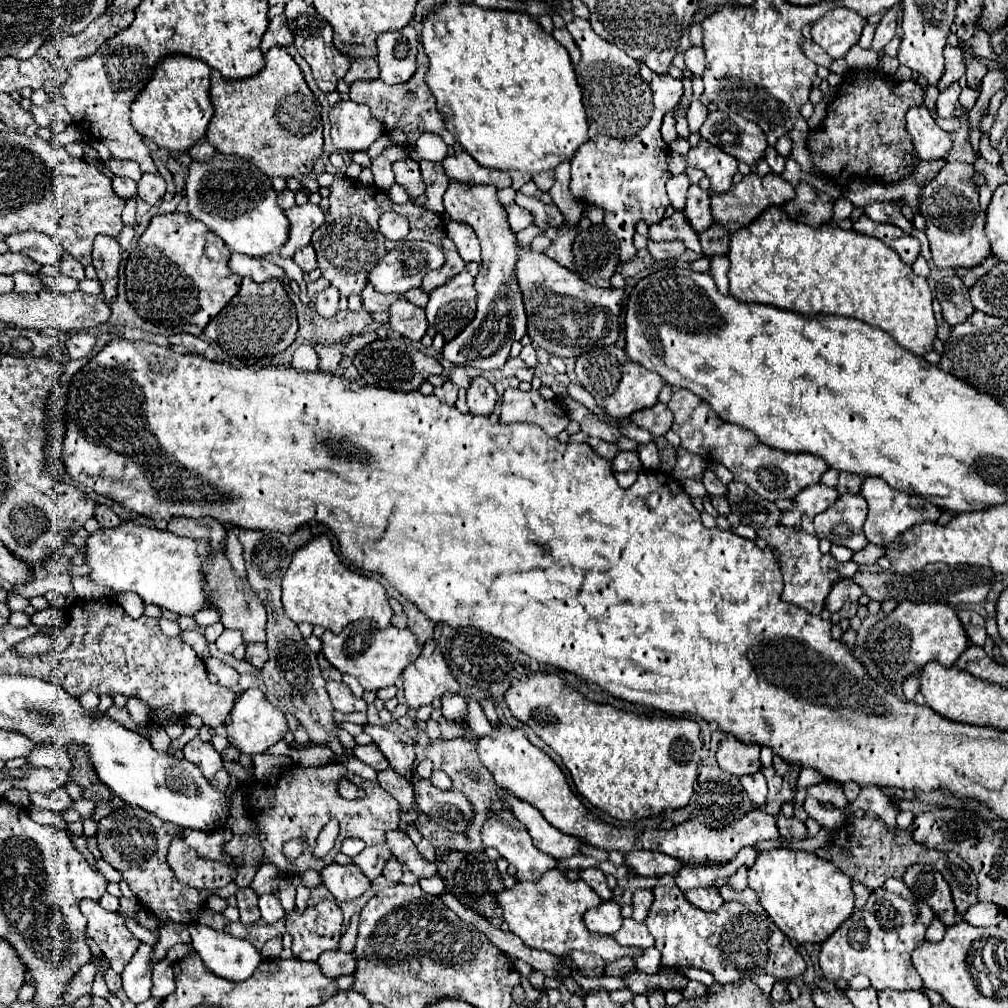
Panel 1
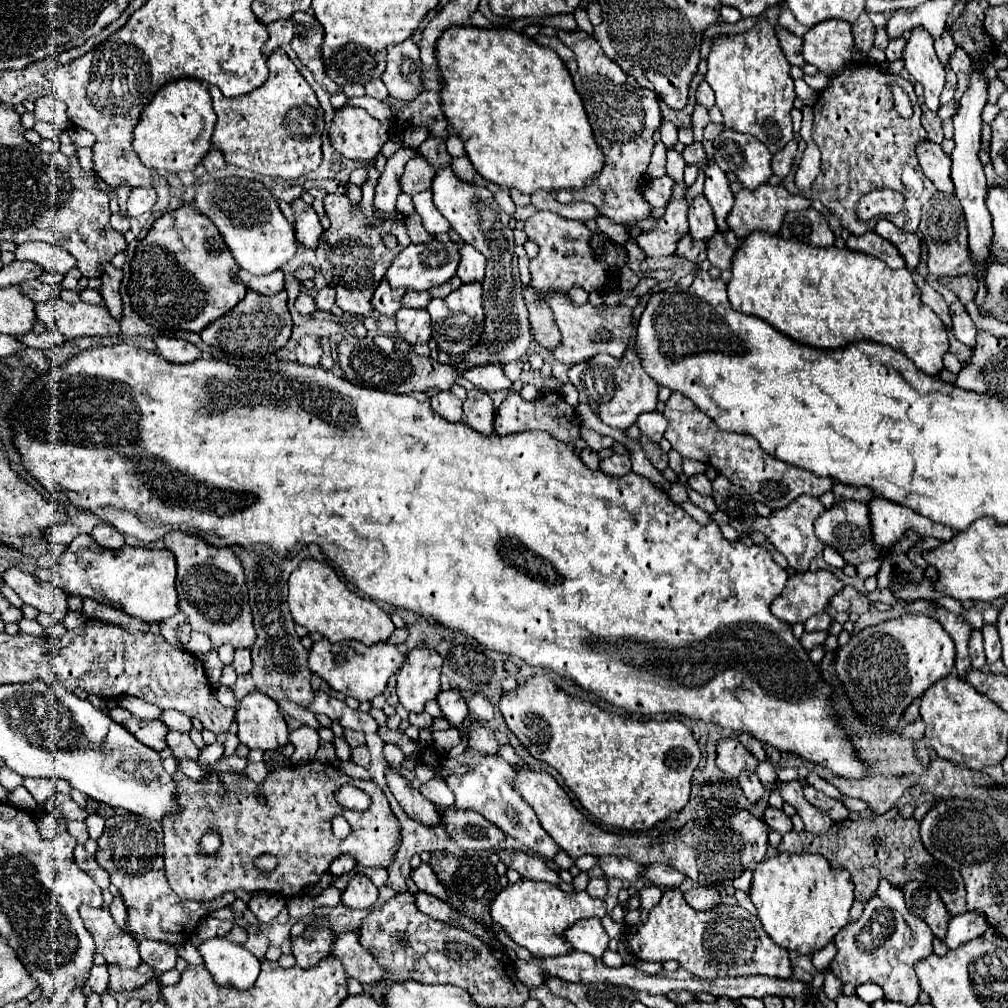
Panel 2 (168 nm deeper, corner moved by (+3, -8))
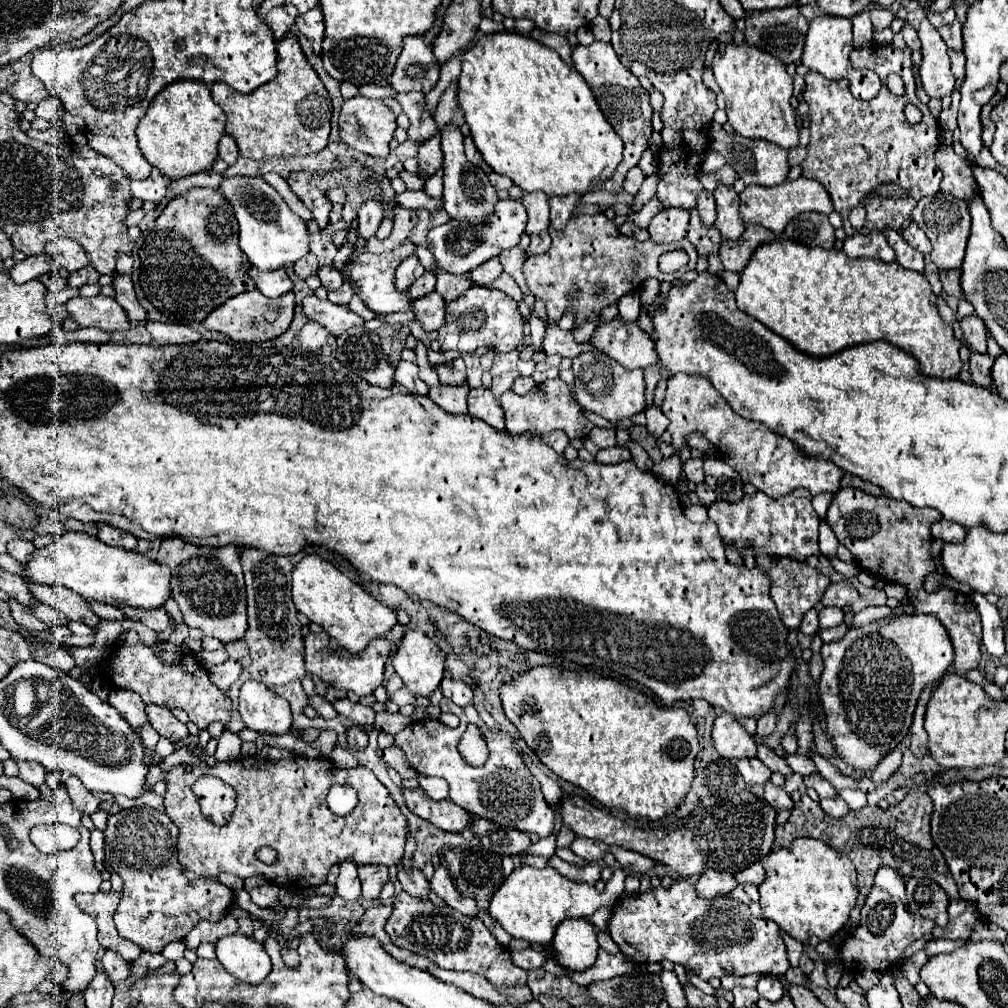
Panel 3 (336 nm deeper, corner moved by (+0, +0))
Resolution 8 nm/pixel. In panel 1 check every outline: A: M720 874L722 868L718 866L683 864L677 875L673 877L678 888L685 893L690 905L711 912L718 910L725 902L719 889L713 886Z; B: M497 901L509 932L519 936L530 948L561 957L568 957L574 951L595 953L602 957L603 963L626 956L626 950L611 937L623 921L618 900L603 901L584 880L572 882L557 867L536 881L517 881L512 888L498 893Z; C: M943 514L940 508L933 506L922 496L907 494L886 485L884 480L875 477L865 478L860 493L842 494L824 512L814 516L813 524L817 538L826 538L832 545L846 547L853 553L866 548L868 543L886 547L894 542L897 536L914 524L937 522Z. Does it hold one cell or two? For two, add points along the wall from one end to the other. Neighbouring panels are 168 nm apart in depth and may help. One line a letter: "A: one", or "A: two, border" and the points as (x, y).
A: two, border (712, 886), (694, 887), (685, 893)
B: two, border (602, 900), (583, 914), (583, 924), (592, 932), (610, 937)
C: two, border (861, 492), (867, 507), (863, 528), (865, 537), (869, 542)

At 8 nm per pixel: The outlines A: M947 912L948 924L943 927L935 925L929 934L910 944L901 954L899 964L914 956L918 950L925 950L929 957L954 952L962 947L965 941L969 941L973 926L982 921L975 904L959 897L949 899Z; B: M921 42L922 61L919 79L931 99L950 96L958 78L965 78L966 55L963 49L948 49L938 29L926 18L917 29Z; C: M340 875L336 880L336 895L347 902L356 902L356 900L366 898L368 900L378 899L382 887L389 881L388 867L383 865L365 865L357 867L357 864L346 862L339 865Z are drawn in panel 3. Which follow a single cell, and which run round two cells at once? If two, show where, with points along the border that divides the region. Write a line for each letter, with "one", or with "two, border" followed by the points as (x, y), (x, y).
A: two, border (964, 941), (962, 939), (936, 938), (931, 940), (925, 946), (925, 949)
B: two, border (949, 49), (946, 52), (950, 63), (950, 70), (956, 79)
C: two, border (357, 867), (356, 871), (362, 896)

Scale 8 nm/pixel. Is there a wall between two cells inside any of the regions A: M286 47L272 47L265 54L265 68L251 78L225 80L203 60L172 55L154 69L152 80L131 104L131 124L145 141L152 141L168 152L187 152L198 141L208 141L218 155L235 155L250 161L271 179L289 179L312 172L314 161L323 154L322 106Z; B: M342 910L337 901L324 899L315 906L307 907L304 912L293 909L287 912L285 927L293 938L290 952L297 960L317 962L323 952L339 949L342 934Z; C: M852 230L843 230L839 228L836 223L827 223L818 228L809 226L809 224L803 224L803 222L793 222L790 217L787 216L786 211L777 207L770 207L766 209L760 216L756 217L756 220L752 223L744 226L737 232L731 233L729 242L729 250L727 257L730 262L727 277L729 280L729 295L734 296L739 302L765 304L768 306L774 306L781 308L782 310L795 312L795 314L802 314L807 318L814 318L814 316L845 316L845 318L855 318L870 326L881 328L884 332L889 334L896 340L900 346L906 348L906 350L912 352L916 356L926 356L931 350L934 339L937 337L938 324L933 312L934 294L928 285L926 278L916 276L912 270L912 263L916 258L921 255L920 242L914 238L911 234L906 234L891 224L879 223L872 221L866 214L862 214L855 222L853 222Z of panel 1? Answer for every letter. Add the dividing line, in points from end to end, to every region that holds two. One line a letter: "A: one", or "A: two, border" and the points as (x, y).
A: two, border (212, 70), (209, 78), (209, 93), (214, 111), (208, 122), (204, 139)
B: one
C: two, border (853, 229), (877, 237), (910, 265)

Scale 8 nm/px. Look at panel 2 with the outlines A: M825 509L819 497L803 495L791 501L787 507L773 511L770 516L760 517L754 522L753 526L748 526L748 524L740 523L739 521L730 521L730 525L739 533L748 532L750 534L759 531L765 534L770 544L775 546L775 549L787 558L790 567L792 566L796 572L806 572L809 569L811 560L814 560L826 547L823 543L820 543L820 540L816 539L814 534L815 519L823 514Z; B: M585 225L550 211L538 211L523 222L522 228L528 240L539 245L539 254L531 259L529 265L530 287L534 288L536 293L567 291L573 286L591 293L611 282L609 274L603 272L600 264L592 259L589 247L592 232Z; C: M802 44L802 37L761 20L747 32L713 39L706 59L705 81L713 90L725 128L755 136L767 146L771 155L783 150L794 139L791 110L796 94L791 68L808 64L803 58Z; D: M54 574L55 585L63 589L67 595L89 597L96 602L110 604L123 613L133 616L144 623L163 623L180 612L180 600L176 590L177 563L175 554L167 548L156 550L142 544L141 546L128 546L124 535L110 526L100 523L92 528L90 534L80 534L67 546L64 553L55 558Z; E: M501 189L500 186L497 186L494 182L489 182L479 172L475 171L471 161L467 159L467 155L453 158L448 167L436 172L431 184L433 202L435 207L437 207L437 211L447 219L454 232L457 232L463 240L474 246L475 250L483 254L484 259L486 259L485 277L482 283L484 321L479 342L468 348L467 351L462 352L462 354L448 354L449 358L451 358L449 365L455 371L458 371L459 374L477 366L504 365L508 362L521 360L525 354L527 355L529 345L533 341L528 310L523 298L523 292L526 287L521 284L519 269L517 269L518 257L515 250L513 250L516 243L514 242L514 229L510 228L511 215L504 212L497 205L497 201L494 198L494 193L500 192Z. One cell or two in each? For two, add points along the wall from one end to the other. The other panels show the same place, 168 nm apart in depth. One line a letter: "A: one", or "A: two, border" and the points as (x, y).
A: one
B: one
C: two, border (776, 27), (775, 35), (782, 52), (792, 65)
D: two, border (89, 535), (104, 547), (111, 549), (117, 549), (125, 544)
E: two, border (449, 165), (450, 169), (464, 182), (485, 186), (493, 193)

